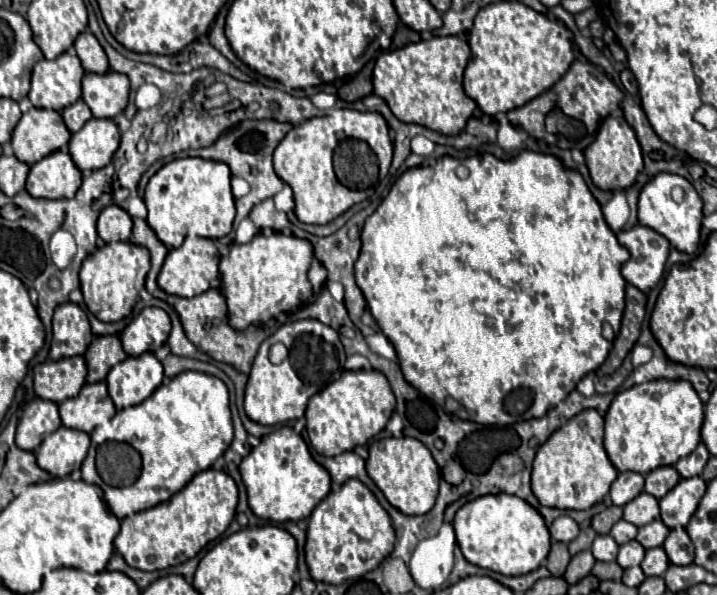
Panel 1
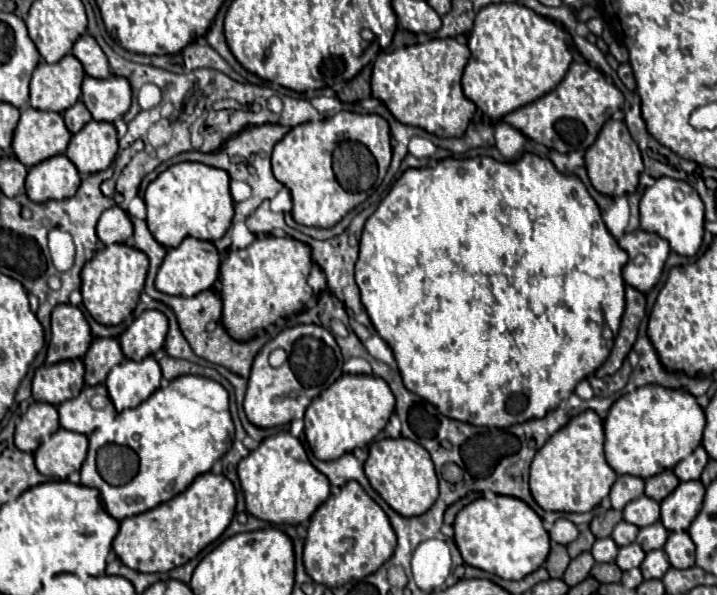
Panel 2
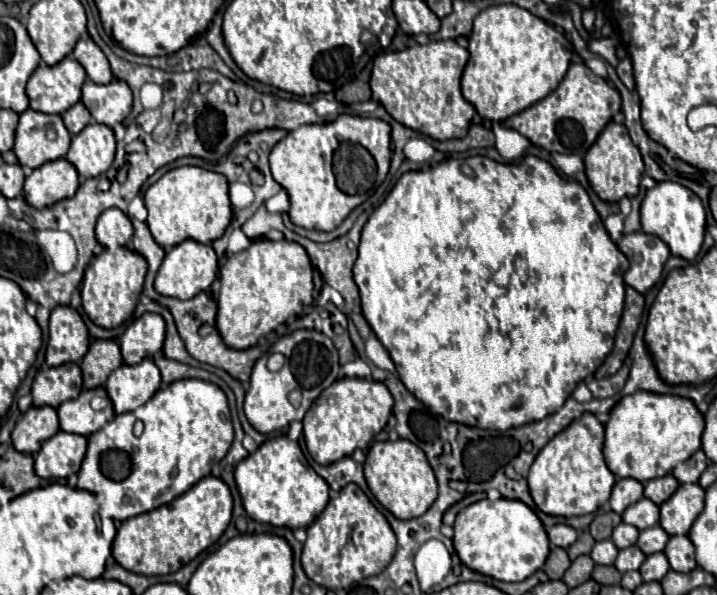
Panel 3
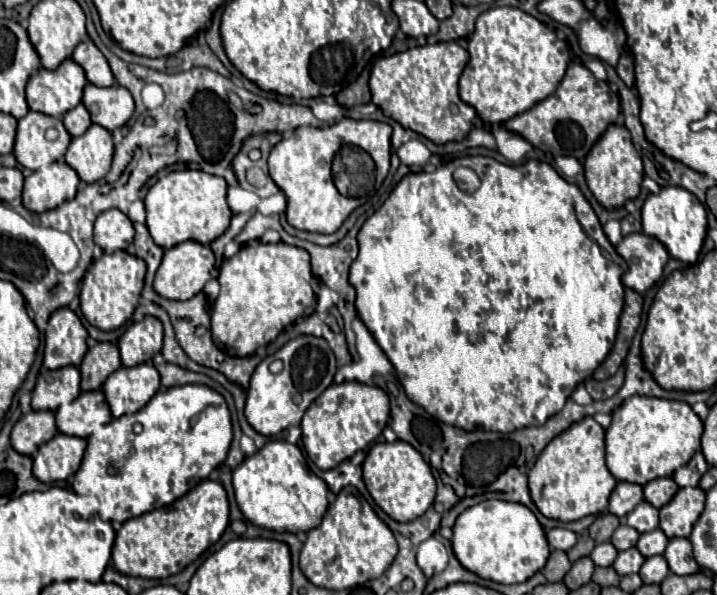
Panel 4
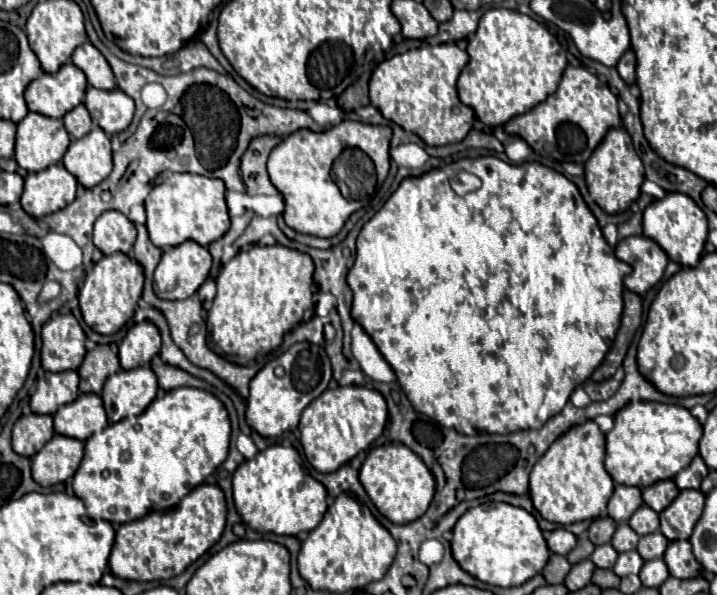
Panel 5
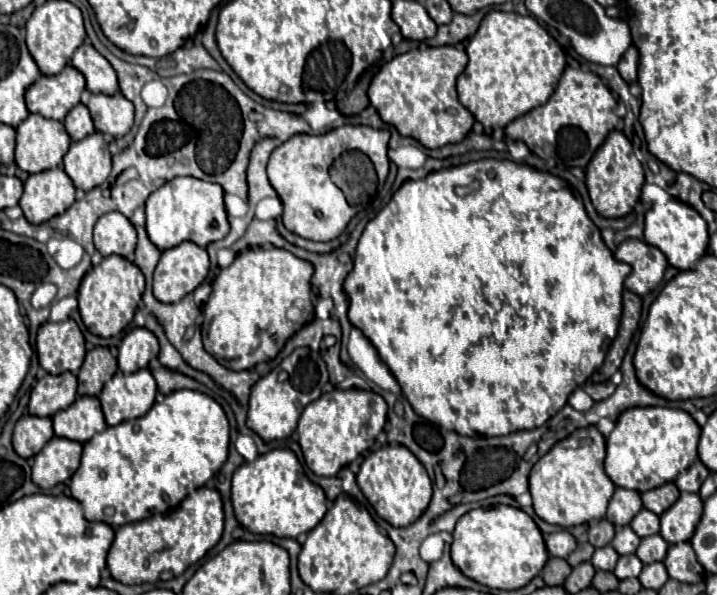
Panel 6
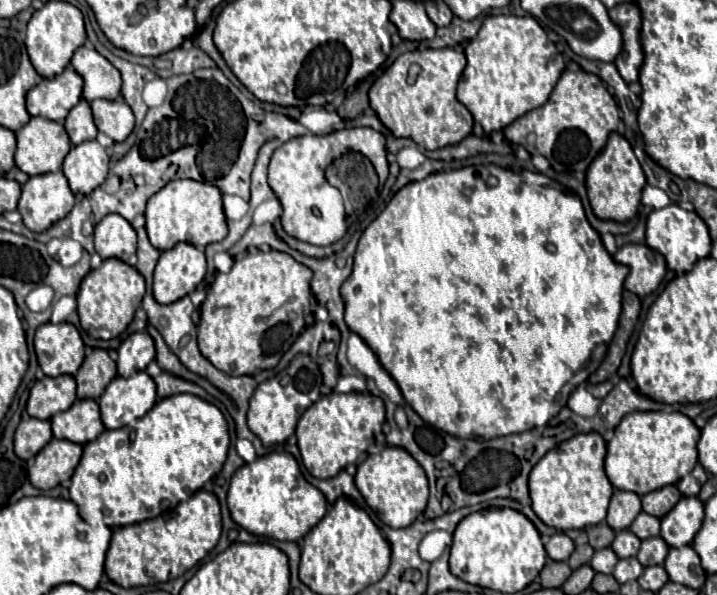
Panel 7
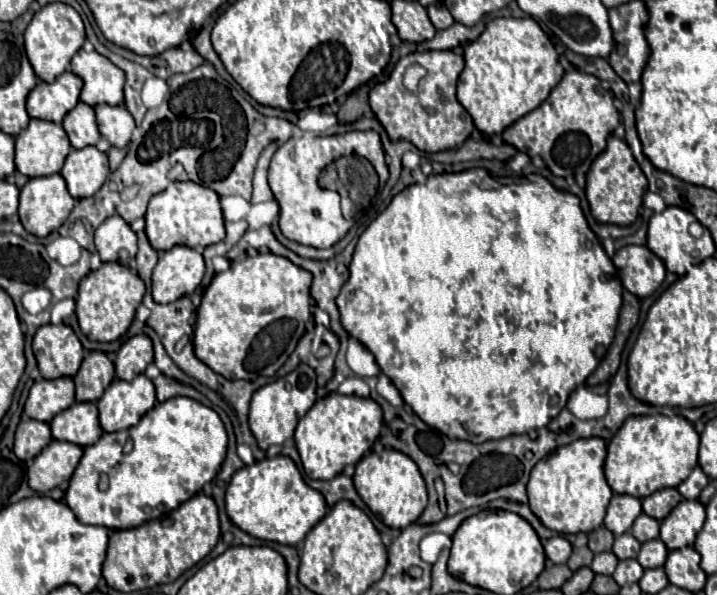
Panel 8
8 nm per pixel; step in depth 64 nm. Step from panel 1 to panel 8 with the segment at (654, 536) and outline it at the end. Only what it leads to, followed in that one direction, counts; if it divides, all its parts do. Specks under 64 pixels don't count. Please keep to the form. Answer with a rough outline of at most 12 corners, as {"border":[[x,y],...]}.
{"border":[[662,540],[642,544],[638,562],[644,570],[664,566],[668,548]]}

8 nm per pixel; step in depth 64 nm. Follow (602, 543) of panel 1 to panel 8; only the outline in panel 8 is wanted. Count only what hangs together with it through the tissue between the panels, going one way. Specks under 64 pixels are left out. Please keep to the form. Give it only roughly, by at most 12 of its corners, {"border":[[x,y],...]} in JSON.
{"border":[[612,552],[594,556],[592,570],[610,576],[616,570],[618,558]]}

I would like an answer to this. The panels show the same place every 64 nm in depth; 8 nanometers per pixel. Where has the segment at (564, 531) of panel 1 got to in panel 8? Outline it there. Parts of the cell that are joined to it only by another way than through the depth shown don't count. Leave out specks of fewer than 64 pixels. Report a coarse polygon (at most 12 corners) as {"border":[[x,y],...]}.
{"border":[[564,536],[546,540],[546,558],[566,564],[572,546]]}

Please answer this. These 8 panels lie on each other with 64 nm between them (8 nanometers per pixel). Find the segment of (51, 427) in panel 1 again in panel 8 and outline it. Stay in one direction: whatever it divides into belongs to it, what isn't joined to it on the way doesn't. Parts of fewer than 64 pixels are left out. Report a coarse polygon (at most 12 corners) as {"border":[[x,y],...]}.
{"border":[[24,418],[16,430],[14,454],[36,458],[52,442],[46,422]]}

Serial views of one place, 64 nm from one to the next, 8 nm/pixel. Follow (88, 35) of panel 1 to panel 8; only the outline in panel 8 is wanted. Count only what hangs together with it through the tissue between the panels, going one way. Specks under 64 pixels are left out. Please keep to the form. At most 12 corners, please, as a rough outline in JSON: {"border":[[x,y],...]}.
{"border":[[78,50],[72,72],[88,106],[124,102],[124,70]]}

